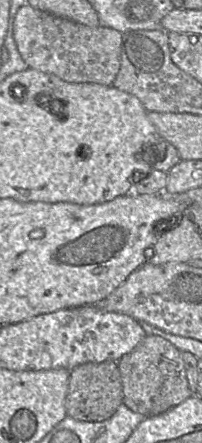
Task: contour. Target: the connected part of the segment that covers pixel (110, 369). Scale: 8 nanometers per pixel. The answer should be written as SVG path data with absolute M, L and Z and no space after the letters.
M116 361L88 362L69 371L65 409L68 416L86 422L109 419L123 402L121 375Z

